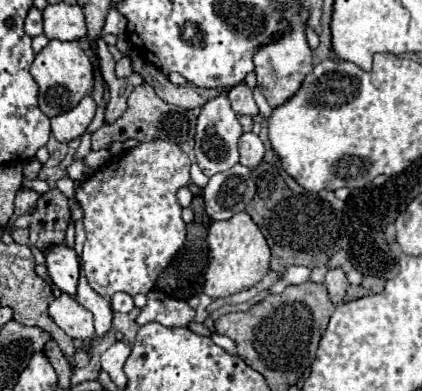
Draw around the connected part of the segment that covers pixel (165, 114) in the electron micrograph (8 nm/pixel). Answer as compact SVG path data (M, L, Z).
M148 83L138 85L130 97L128 97L128 109L124 115L112 123L112 125L102 125L96 133L92 133L92 151L98 149L108 149L110 143L114 141L124 141L128 139L138 139L138 141L152 141L152 139L162 139L162 141L172 141L176 145L186 143L188 139L194 137L194 127L196 127L196 117L192 111L184 111L176 105L164 103L154 89Z

